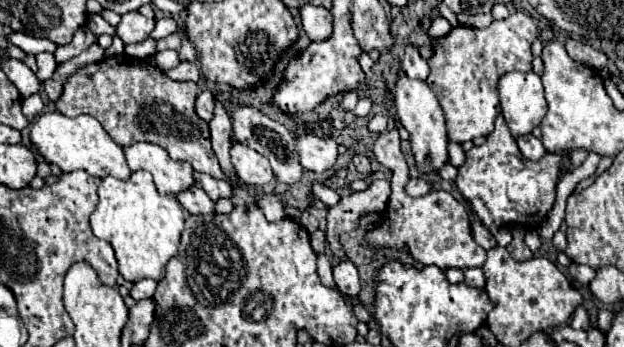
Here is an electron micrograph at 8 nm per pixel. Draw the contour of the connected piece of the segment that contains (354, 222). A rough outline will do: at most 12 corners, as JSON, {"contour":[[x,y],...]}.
{"contour":[[376,180],[352,192],[326,216],[332,252],[346,260],[336,238],[356,230],[362,216],[384,212],[390,182]]}

